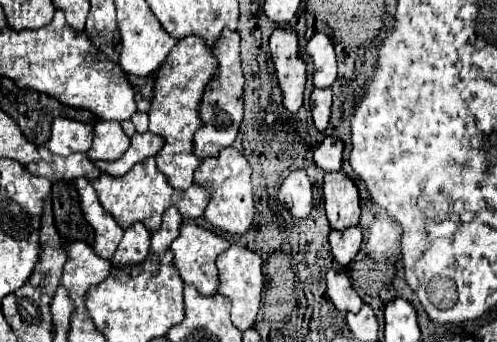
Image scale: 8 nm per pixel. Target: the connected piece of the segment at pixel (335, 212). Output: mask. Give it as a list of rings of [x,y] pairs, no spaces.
[[[343,172],[325,174],[323,202],[333,230],[345,230],[359,224],[359,192],[353,180]]]

